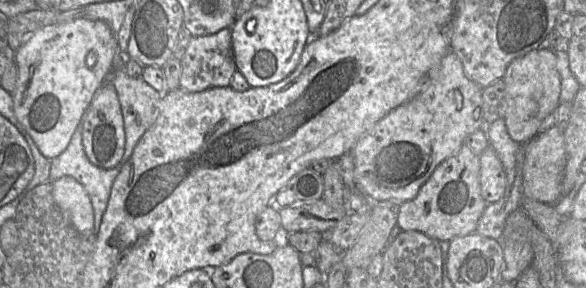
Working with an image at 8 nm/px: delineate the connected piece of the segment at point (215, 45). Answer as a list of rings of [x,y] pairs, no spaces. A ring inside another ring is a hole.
[[[223,28],[214,34],[194,36],[181,59],[179,88],[189,92],[200,92],[213,87],[227,87],[236,70],[231,28]]]

